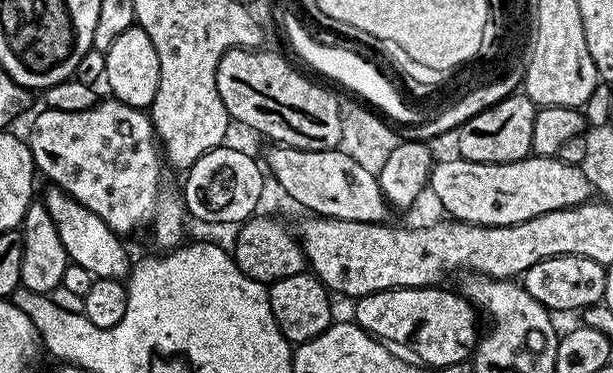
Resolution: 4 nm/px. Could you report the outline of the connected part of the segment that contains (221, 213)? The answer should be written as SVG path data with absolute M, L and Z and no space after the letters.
M220 146L201 154L201 158L197 158L197 162L186 169L181 204L190 215L192 212L197 219L207 224L239 226L256 215L255 207L263 196L265 172L260 161L258 164L249 153L227 147Z

